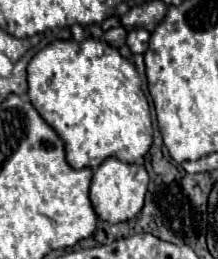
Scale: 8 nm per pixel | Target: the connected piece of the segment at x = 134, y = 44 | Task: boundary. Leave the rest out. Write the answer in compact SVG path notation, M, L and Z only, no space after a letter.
M130 30L126 44L134 54L142 54L148 48L148 40L150 40L150 32L148 30Z

